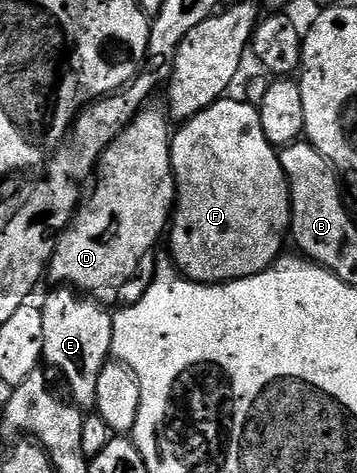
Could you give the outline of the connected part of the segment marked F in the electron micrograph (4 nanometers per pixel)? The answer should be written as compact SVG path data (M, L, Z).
M222 97L216 103L212 103L207 109L203 109L193 119L184 120L181 127L176 128L171 139L171 154L173 157L173 175L177 179L177 202L171 216L171 230L167 235L171 258L178 271L194 283L232 283L234 279L246 279L248 275L258 275L259 272L267 270L272 263L277 262L282 254L281 246L285 243L285 235L291 231L291 196L289 193L289 180L285 177L285 171L281 167L278 148L267 141L263 133L263 121L260 110L249 103L240 103L237 99Z

